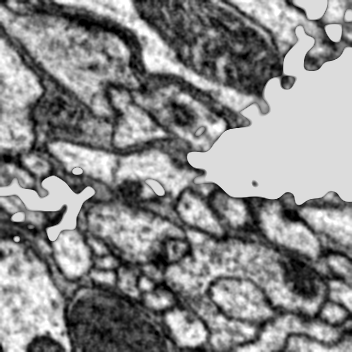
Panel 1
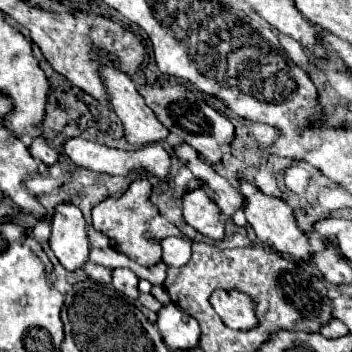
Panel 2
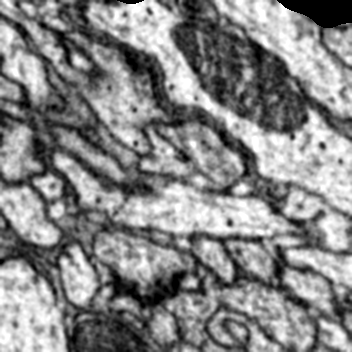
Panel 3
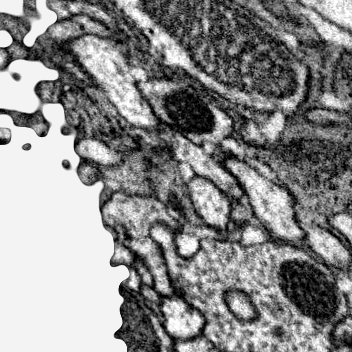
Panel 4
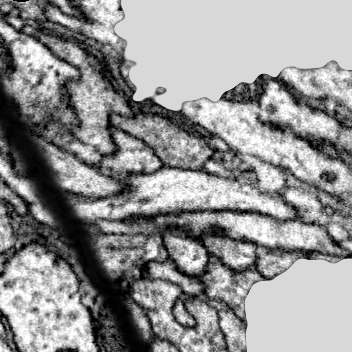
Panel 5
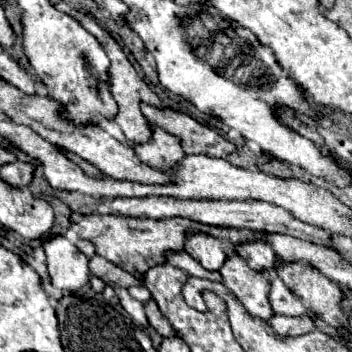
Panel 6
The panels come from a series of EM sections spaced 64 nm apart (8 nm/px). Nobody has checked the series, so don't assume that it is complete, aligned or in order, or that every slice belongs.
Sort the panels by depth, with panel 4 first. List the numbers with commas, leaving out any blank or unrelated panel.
4, 2, 1, 3, 5, 6

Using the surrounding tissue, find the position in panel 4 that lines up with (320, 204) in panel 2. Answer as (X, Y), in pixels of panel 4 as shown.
(324, 198)

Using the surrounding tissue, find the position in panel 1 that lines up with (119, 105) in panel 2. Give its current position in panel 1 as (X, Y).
(109, 104)

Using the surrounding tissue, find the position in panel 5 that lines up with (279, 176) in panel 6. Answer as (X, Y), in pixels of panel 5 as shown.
(263, 182)

